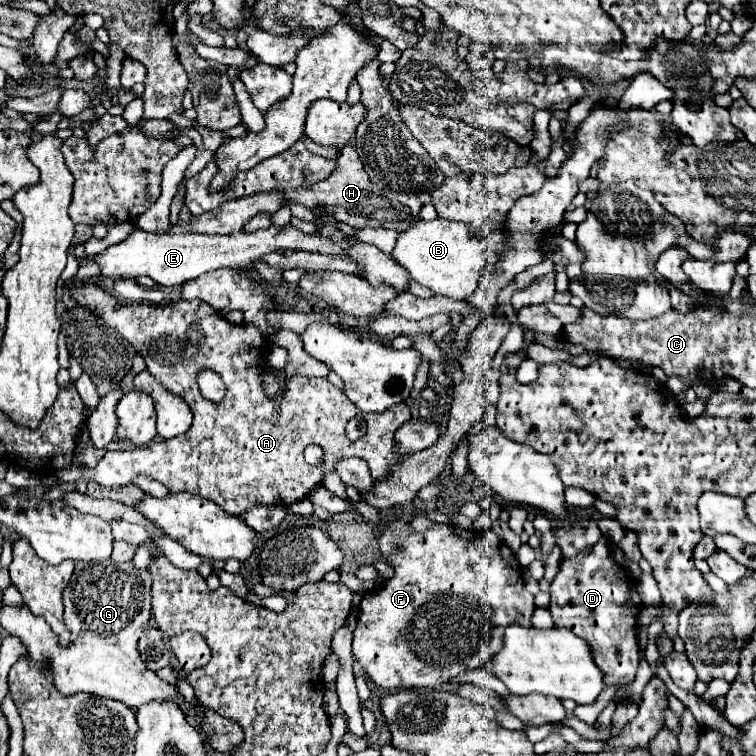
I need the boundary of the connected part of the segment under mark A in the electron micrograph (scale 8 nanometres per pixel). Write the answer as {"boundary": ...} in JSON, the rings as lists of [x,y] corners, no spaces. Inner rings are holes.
{"boundary":[[[72,282],[68,284],[72,298],[84,306],[86,310],[94,312],[100,316],[106,326],[118,330],[134,348],[138,354],[144,356],[146,370],[172,394],[178,394],[184,398],[194,414],[192,426],[186,434],[176,436],[172,440],[154,440],[144,448],[134,448],[134,450],[124,450],[124,452],[106,452],[102,460],[94,468],[82,468],[78,464],[70,464],[64,470],[58,470],[56,476],[62,482],[100,482],[102,486],[124,486],[132,484],[134,474],[146,474],[158,482],[162,482],[170,492],[192,492],[198,494],[214,504],[218,504],[222,510],[226,510],[232,516],[238,516],[246,512],[248,506],[260,504],[260,506],[290,506],[298,500],[302,500],[308,492],[312,492],[320,482],[322,482],[322,472],[324,470],[334,470],[334,464],[344,458],[344,456],[356,456],[362,458],[374,480],[382,480],[390,466],[400,460],[400,456],[394,458],[392,446],[394,446],[394,432],[410,420],[410,408],[402,402],[386,412],[380,414],[362,414],[348,402],[346,394],[332,386],[326,378],[306,378],[306,376],[294,376],[286,382],[286,388],[282,394],[276,398],[266,398],[262,392],[262,374],[268,372],[266,364],[256,362],[256,360],[266,360],[268,356],[268,342],[256,330],[254,326],[248,324],[230,324],[222,314],[216,314],[212,306],[204,302],[188,302],[188,300],[178,300],[170,304],[122,304],[110,294],[106,294],[102,288],[90,282]],[[202,368],[210,368],[216,372],[222,382],[226,384],[226,396],[220,402],[210,402],[200,394],[198,388],[198,374]],[[360,416],[366,422],[366,434],[358,440],[348,440],[344,426],[350,418]],[[308,444],[318,444],[326,452],[326,462],[324,466],[316,468],[304,462],[304,448]]]}

